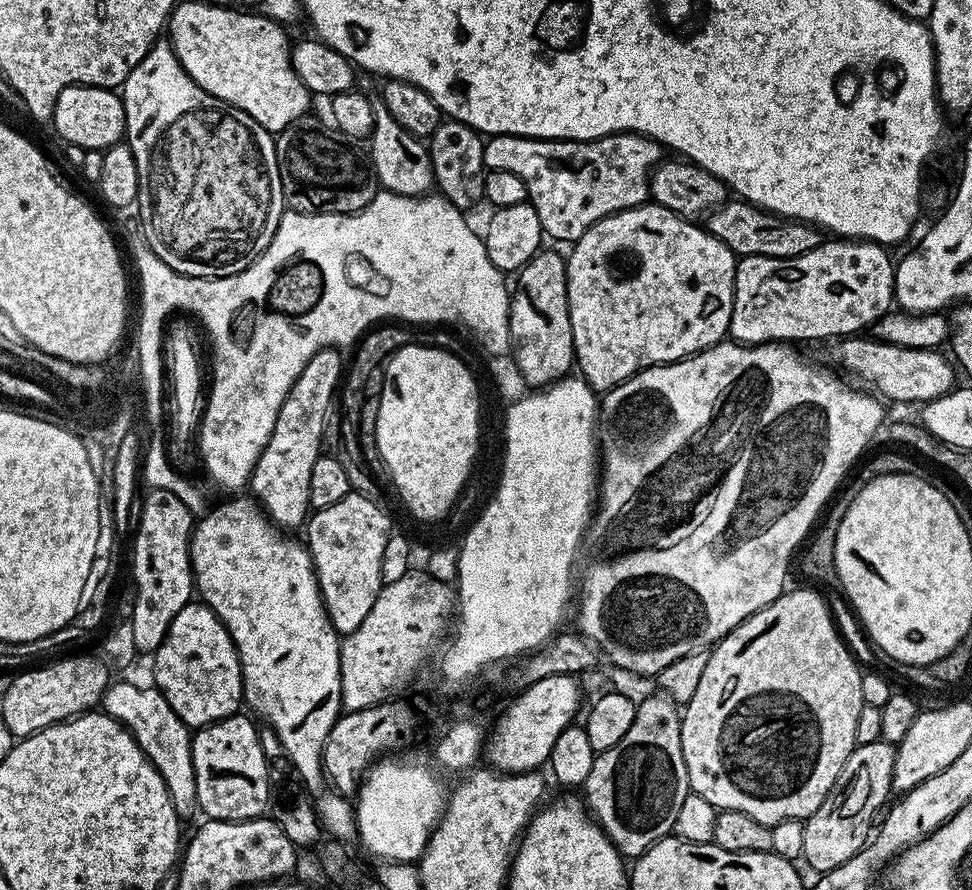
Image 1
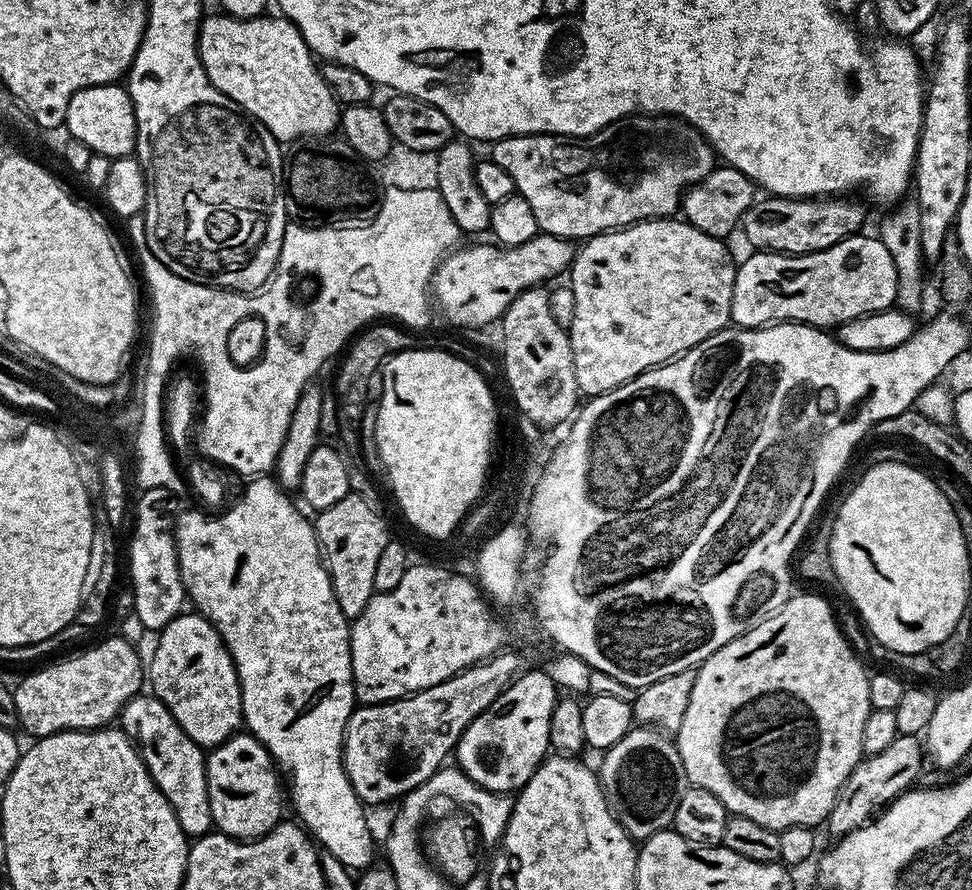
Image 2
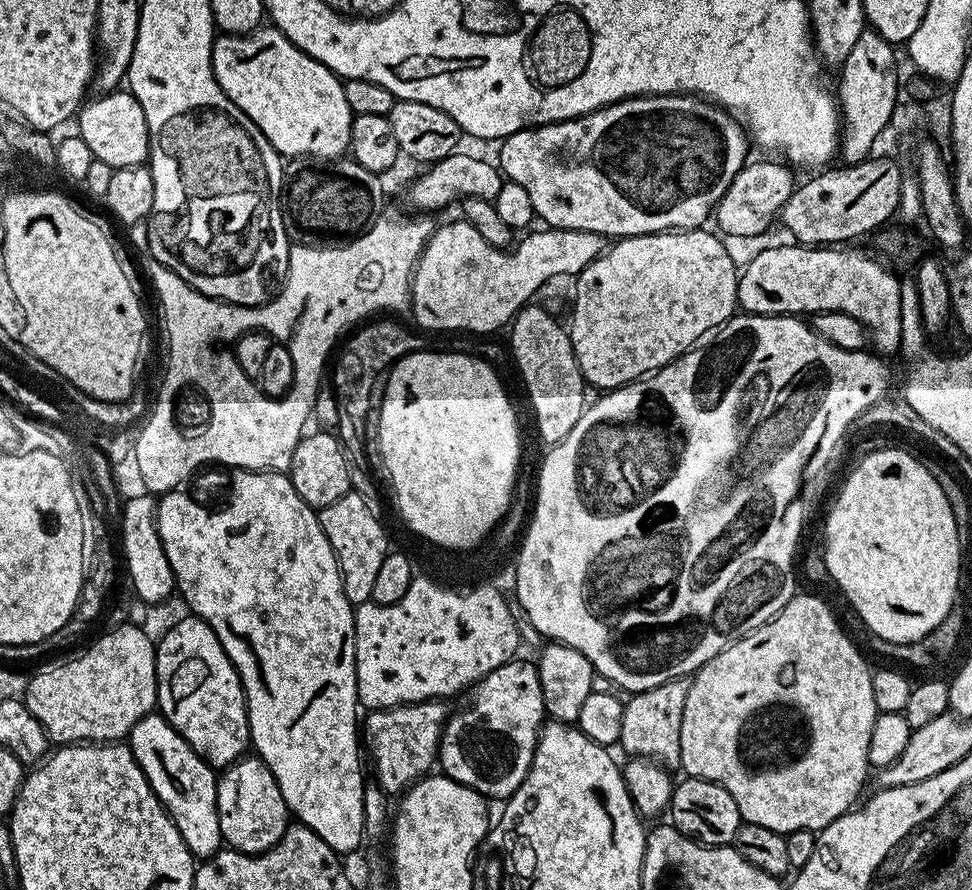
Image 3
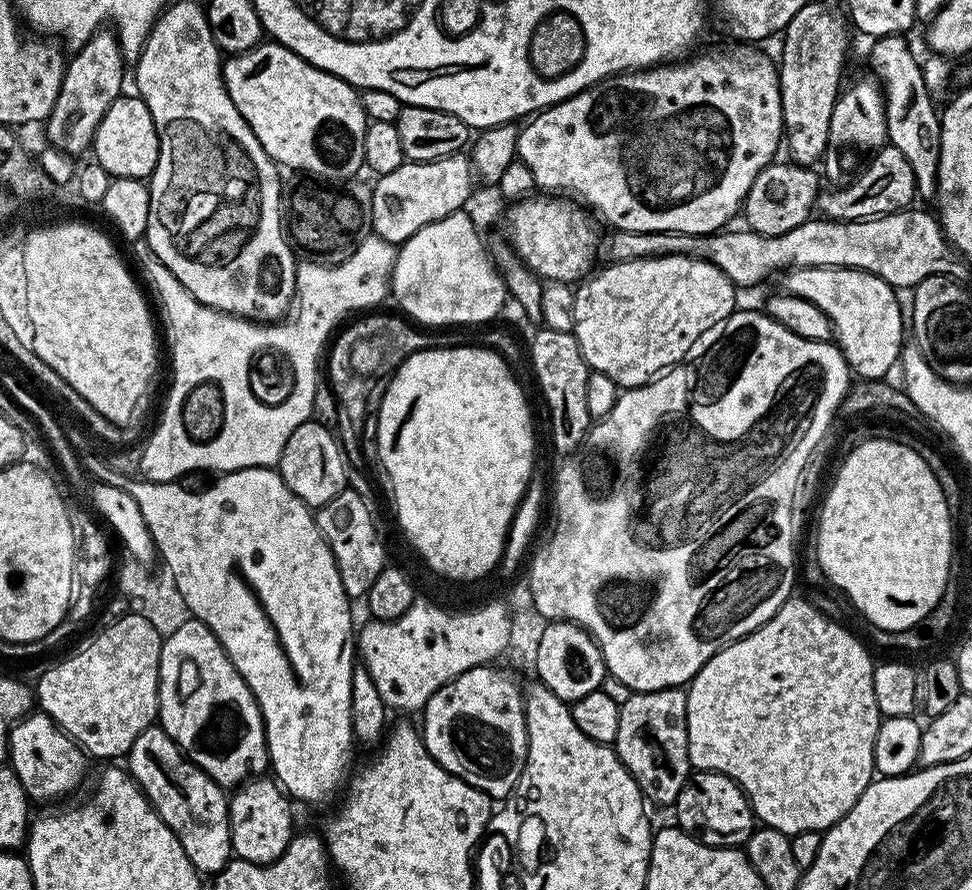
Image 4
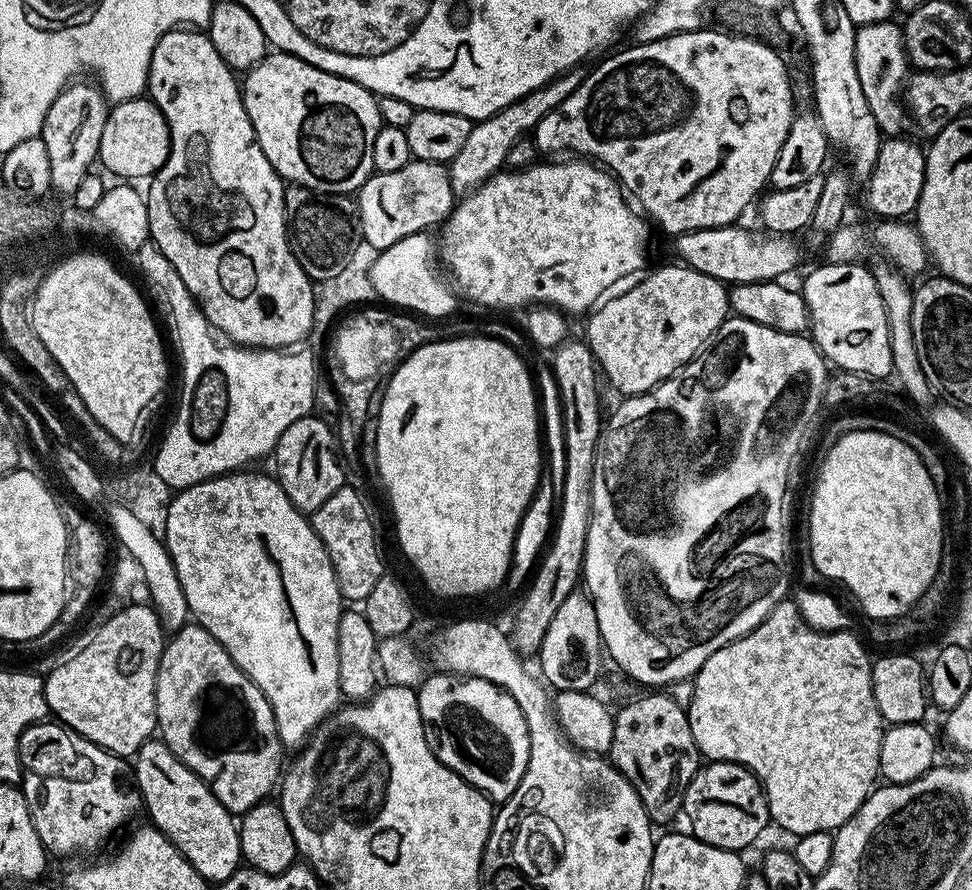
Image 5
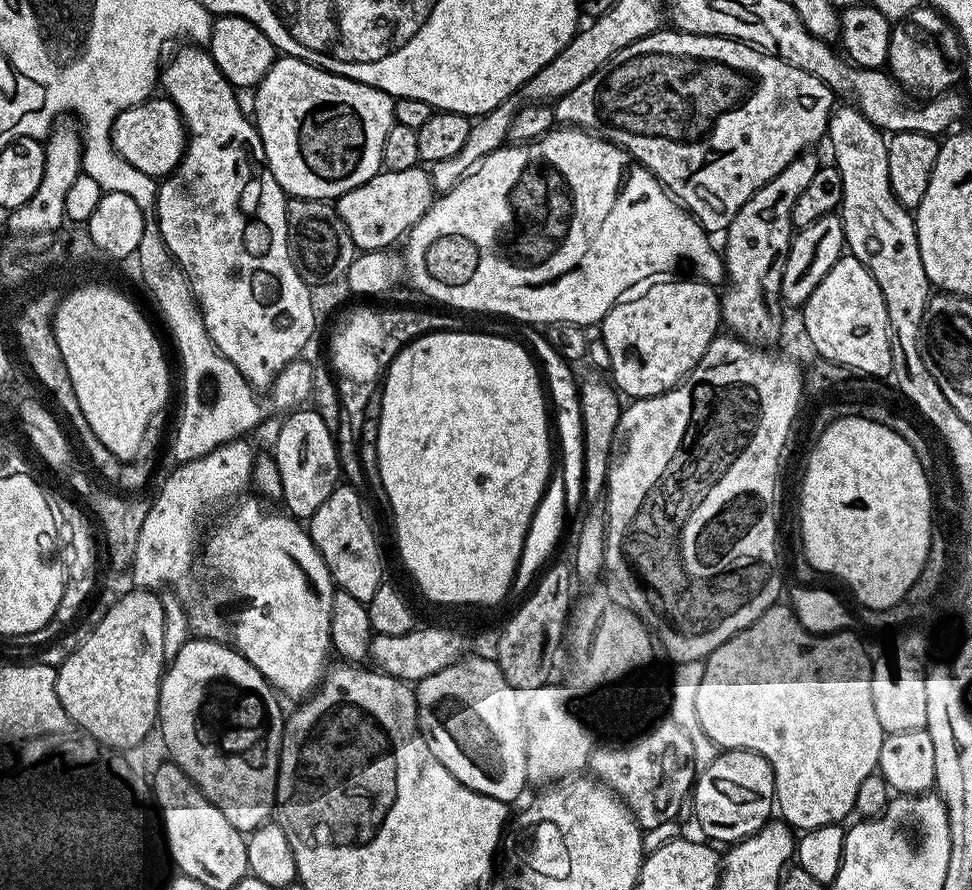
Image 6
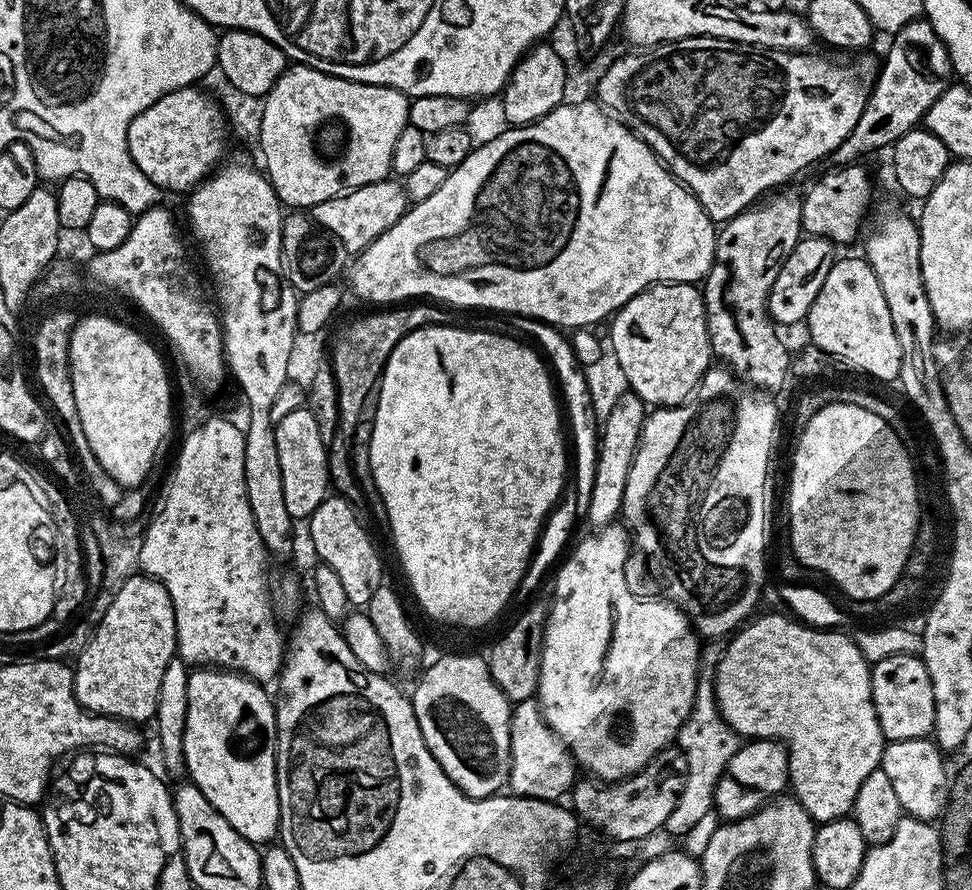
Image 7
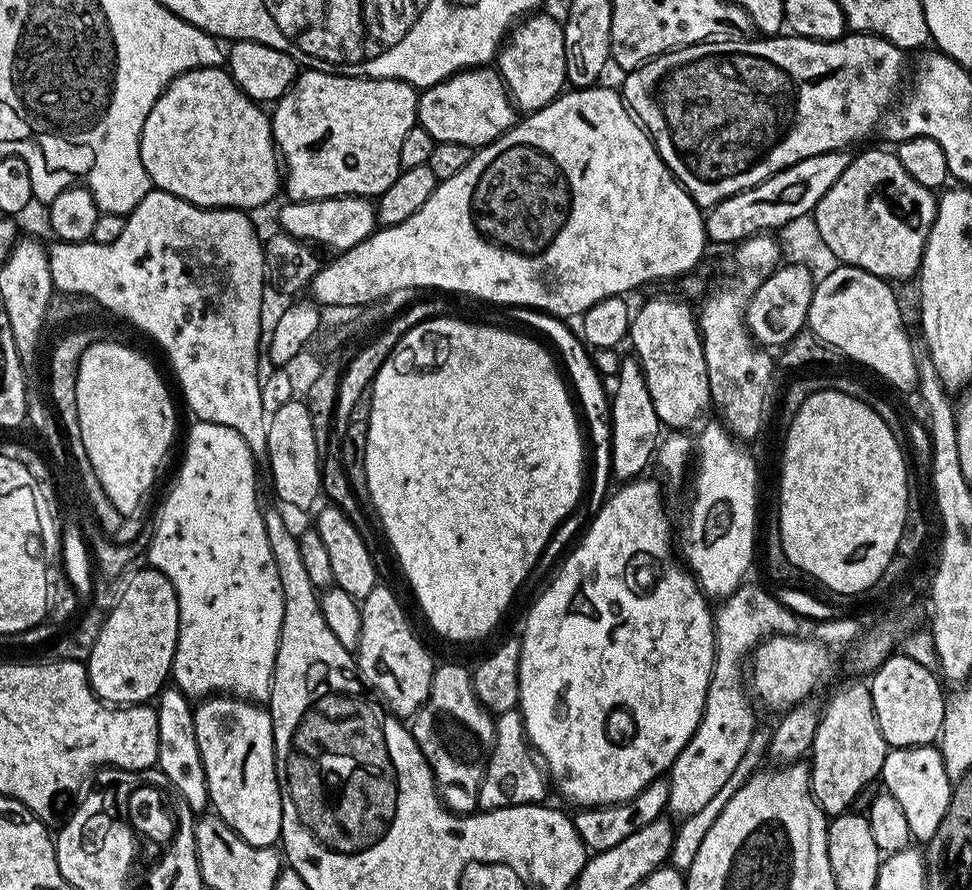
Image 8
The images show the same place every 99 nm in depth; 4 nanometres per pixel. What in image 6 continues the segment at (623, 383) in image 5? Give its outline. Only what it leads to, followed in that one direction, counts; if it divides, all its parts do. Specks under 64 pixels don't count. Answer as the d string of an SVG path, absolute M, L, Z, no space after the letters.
M664 278L659 282L649 283L641 296L633 295L631 298L621 299L620 303L606 313L599 325L598 331L604 339L604 348L608 351L608 364L612 367L611 383L625 397L628 395L628 398L644 400L648 396L657 396L675 388L694 370L710 342L721 331L721 297L717 289L695 278L672 279L676 278Z

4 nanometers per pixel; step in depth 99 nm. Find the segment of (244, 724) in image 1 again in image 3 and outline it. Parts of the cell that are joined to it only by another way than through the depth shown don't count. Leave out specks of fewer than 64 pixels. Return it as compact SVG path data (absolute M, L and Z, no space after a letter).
M255 754L245 755L234 764L228 765L219 773L216 782L216 801L218 802L218 826L224 835L223 843L227 847L235 848L238 852L268 852L274 847L290 823L290 811L282 798L282 790L274 774L264 765L263 760Z

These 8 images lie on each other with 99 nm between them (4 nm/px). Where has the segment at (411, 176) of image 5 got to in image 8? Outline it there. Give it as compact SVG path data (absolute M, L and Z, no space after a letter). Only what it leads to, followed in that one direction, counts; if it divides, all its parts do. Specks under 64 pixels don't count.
M331 196L325 200L298 200L284 202L280 208L279 227L294 238L311 242L313 245L325 244L339 254L358 246L378 227L378 208L371 199L362 196Z

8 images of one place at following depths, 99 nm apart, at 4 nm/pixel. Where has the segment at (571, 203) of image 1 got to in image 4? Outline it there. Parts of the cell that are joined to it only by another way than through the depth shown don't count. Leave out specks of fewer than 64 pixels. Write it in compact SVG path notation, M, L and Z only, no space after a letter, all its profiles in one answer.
M740 46L737 52L732 52L729 56L700 56L697 60L668 62L663 66L629 70L621 72L618 76L609 76L601 84L582 90L561 104L535 113L520 128L516 147L517 157L530 170L536 188L541 193L563 194L565 197L575 198L585 209L595 213L601 221L604 219L606 223L613 224L610 225L613 229L622 232L677 232L691 236L711 236L712 233L721 231L727 225L724 223L735 212L737 215L743 209L744 199L748 196L750 186L754 186L754 178L758 178L762 169L777 159L776 151L779 148L781 151L782 148L784 119L780 97L780 74L773 57L771 60L770 57L763 56L752 48L755 47Z

